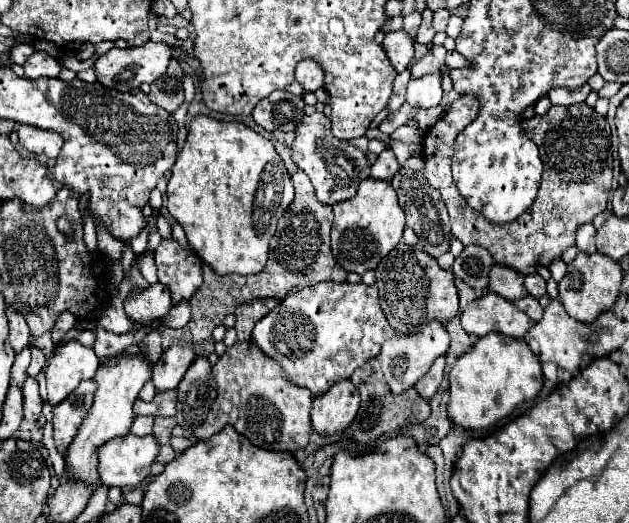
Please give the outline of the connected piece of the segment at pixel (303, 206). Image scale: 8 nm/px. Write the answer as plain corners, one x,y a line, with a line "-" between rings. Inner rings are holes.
297,170
293,174
293,186
295,186
295,200
277,224
277,232
271,238
271,246
269,246
269,260
259,274
219,276
211,268
201,264
203,284
199,286
199,292
195,292
195,296
191,298
191,320
187,324
191,330
191,342
201,344
209,340
215,326
223,324
225,316
231,314
243,302
249,302
255,298
269,298
269,296
283,300
287,294
297,292
299,288
311,286
315,282
323,282
323,280
345,282
347,280
347,272
331,256
331,250
319,244
319,240
329,240
329,230
333,224
331,206
315,198
315,188
303,170

